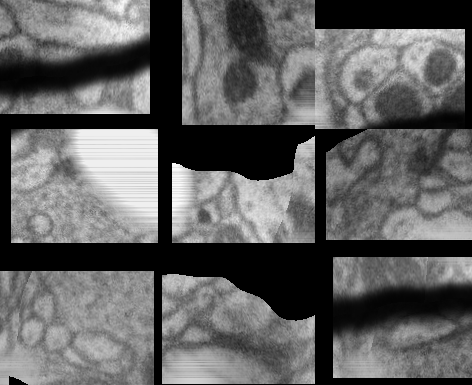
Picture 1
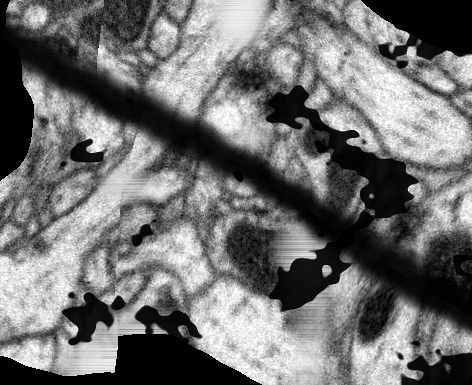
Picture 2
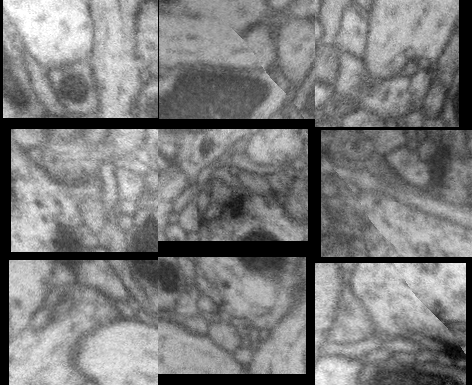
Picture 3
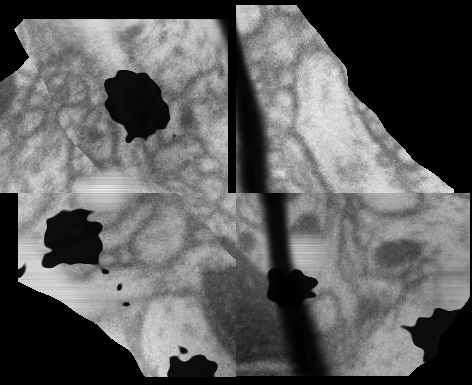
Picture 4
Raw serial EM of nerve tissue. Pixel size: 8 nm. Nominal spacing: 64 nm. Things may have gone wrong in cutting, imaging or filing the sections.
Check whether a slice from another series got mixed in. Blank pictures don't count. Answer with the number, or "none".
1

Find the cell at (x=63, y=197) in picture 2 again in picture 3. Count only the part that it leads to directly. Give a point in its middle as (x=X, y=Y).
(x=390, y=135)

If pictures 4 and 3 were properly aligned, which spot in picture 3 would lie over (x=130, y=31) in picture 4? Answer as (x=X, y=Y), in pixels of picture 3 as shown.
(x=412, y=214)

